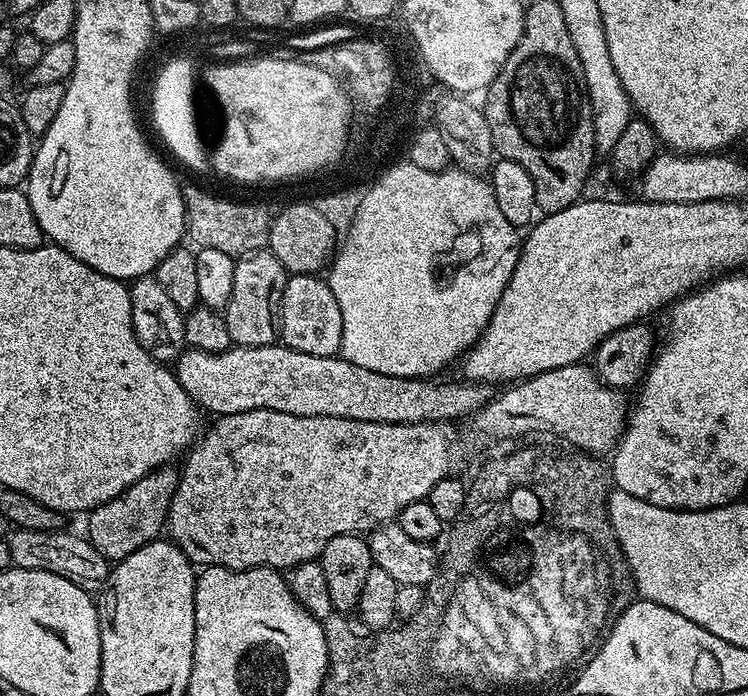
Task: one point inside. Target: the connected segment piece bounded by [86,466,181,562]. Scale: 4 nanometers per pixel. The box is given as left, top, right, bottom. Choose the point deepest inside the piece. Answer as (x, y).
(130, 520)

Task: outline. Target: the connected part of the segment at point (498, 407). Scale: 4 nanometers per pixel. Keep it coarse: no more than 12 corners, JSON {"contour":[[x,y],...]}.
{"contour":[[581,362],[505,387],[471,417],[488,440],[545,432],[611,453],[630,400]]}

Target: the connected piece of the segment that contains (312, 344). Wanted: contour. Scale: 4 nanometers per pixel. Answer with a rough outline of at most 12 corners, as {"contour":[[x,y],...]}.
{"contour":[[289,275],[279,339],[335,356],[342,310],[327,279]]}

